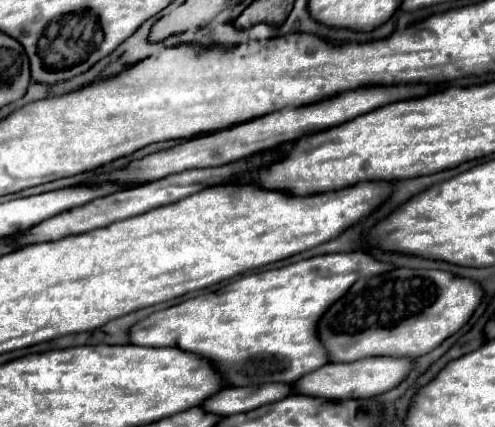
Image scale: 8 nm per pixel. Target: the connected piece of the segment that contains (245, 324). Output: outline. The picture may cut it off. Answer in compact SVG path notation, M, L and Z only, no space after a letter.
M349 251L349 253L319 255L279 269L245 275L237 281L223 285L213 293L205 293L195 299L187 299L179 305L173 305L169 309L151 313L147 319L143 319L131 329L131 343L143 347L179 347L183 351L205 355L223 373L227 373L227 379L235 387L265 385L275 381L295 383L303 375L329 363L327 349L317 335L319 319L327 311L327 307L339 301L339 297L343 297L359 277L383 275L393 269L397 267L371 257L367 251Z

